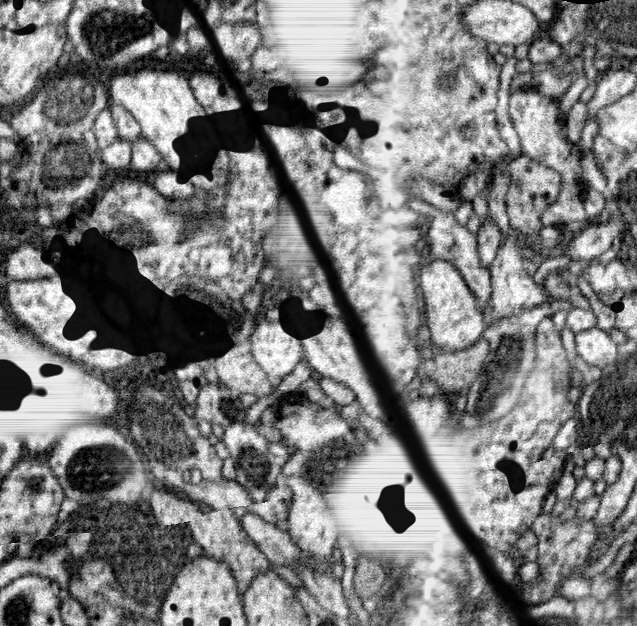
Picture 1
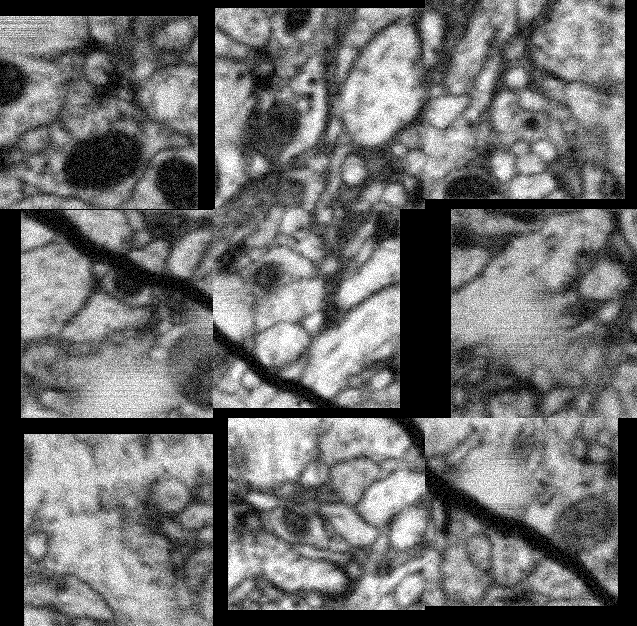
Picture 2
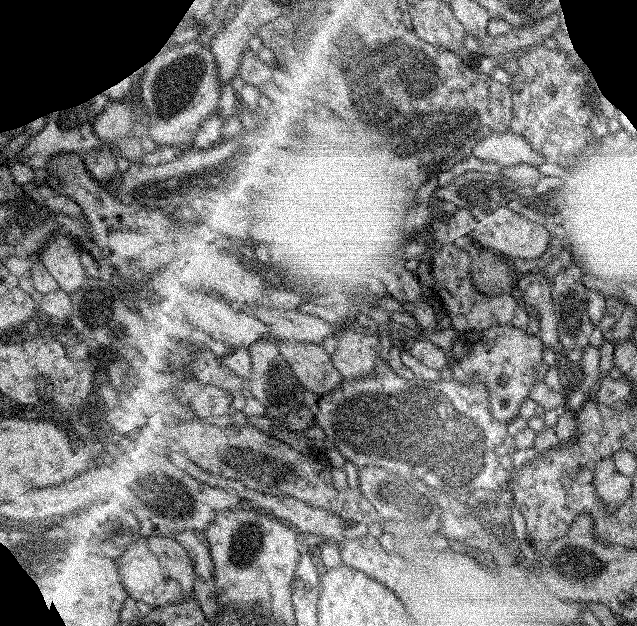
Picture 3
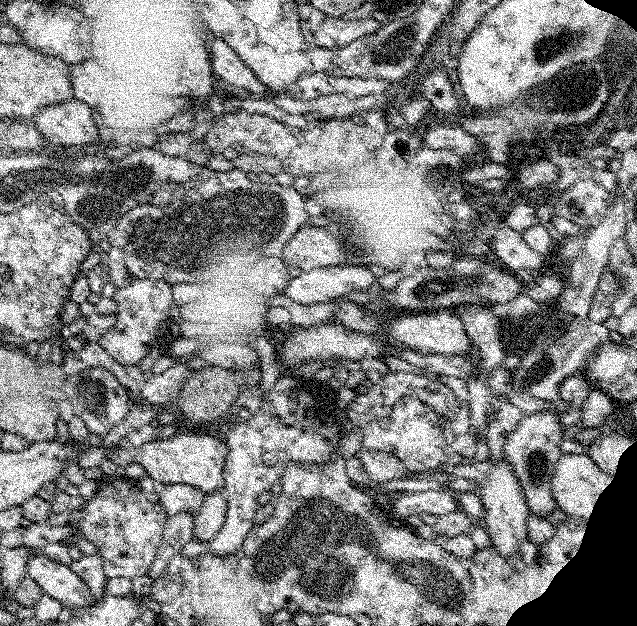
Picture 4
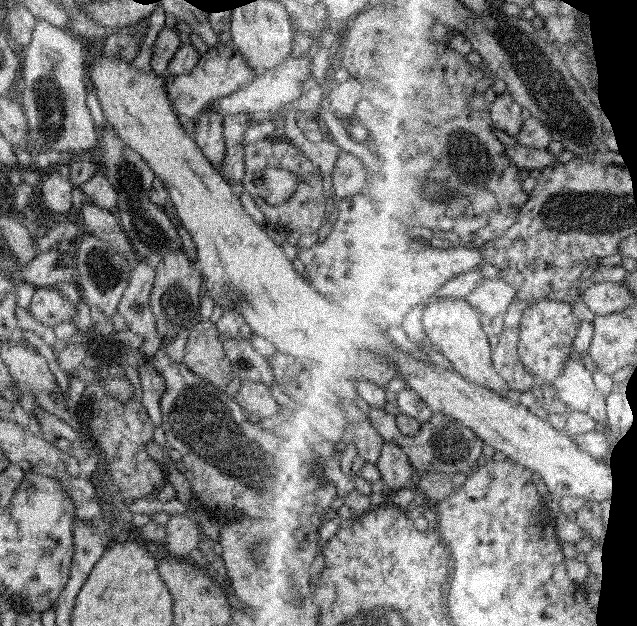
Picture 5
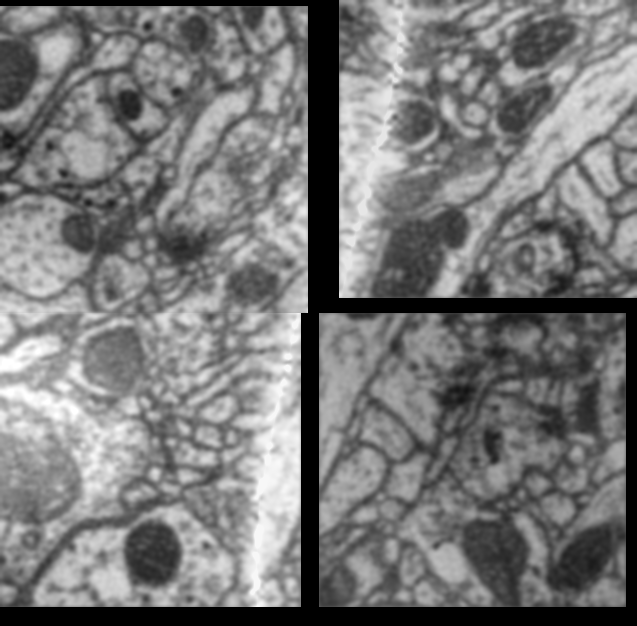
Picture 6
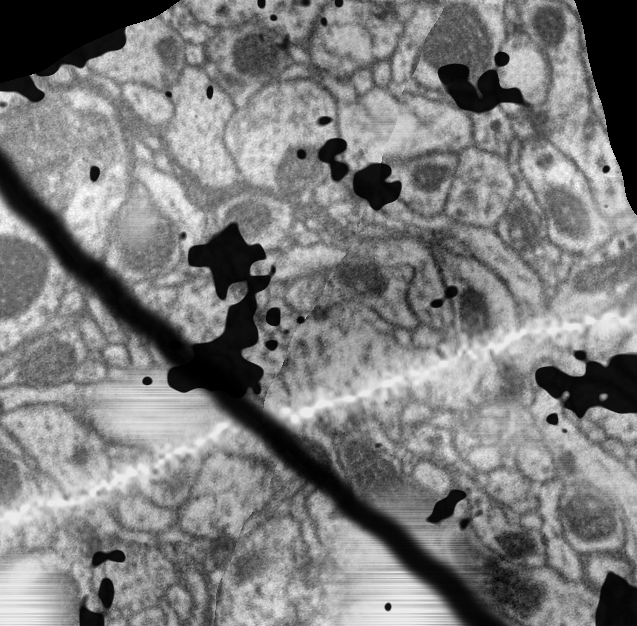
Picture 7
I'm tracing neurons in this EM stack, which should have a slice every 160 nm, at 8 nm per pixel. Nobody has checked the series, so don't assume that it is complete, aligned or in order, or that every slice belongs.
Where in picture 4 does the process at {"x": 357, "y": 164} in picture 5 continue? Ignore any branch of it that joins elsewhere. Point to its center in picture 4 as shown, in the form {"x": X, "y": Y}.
{"x": 380, "y": 467}

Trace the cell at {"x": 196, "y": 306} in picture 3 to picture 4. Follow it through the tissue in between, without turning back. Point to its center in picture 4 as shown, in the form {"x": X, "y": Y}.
{"x": 318, "y": 286}

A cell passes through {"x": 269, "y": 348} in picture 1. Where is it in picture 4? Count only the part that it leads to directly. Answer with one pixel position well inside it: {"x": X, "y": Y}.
{"x": 269, "y": 277}

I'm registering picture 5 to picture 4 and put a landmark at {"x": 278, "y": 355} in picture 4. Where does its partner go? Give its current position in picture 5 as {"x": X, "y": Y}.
{"x": 313, "y": 330}

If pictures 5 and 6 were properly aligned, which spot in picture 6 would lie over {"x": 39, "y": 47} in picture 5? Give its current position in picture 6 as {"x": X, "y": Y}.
{"x": 612, "y": 14}

